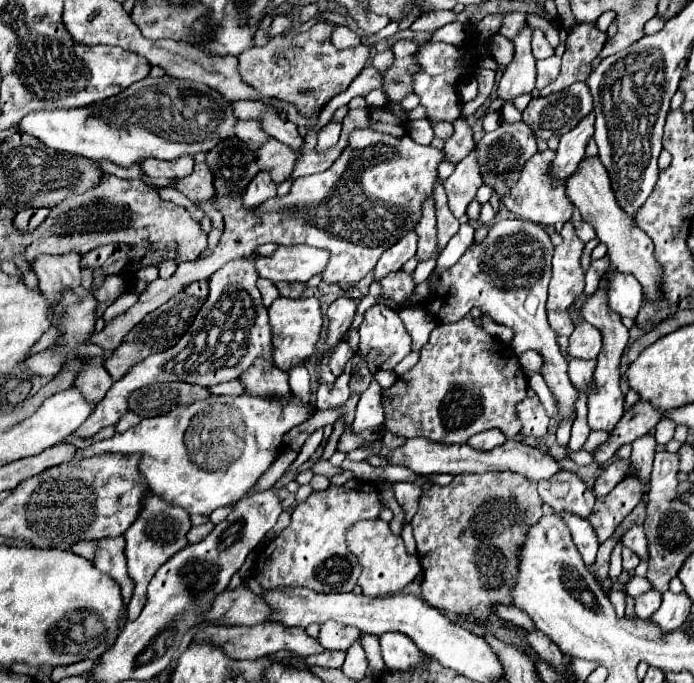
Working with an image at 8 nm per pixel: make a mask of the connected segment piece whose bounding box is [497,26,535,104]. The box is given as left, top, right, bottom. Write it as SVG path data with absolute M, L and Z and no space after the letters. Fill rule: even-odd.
M525 26L525 30L519 34L519 40L513 40L513 44L515 58L505 68L497 84L497 98L501 98L505 104L513 102L517 96L527 94L535 88L535 58L531 54L531 28Z

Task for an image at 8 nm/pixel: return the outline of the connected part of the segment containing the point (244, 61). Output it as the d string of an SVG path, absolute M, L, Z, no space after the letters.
M321 20L311 30L301 32L297 38L275 36L269 40L269 44L243 52L239 56L239 72L243 80L257 88L263 96L293 102L301 114L311 116L315 110L325 106L335 94L345 90L371 58L371 50L367 46L337 50L331 44L331 34L335 26L335 22Z

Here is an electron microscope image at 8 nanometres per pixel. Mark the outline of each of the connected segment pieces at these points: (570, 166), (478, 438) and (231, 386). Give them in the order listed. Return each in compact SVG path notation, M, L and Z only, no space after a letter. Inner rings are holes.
M589 112L573 130L561 136L557 156L551 164L551 174L559 180L571 176L571 172L577 170L579 162L583 160L583 152L587 148L587 142L593 138L595 132L595 114Z
M491 428L491 430L487 430L487 432L475 434L467 444L469 444L471 448L475 448L475 450L491 450L491 448L503 444L505 440L507 440L507 438L505 438L505 434L503 434L501 430Z
M231 380L231 382L225 382L225 384L219 384L219 386L211 386L209 388L211 394L215 396L243 396L245 394L245 384L241 384L239 380Z

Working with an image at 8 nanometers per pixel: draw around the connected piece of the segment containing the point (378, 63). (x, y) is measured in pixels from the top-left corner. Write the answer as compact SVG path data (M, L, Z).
M385 48L385 50L381 50L381 52L377 52L373 58L371 58L371 66L375 66L381 74L383 72L387 72L389 68L391 68L391 64L393 64L393 50L391 48Z

